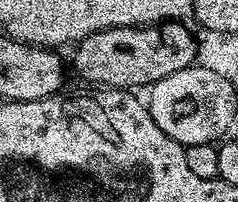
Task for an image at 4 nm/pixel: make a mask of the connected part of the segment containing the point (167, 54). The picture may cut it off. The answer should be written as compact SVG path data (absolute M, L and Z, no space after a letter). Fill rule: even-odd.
M160 22L154 26L118 26L90 34L79 41L74 47L75 70L85 81L96 82L96 87L99 88L147 88L152 82L173 76L173 72L181 72L196 65L198 44L196 32L191 31L183 22Z

